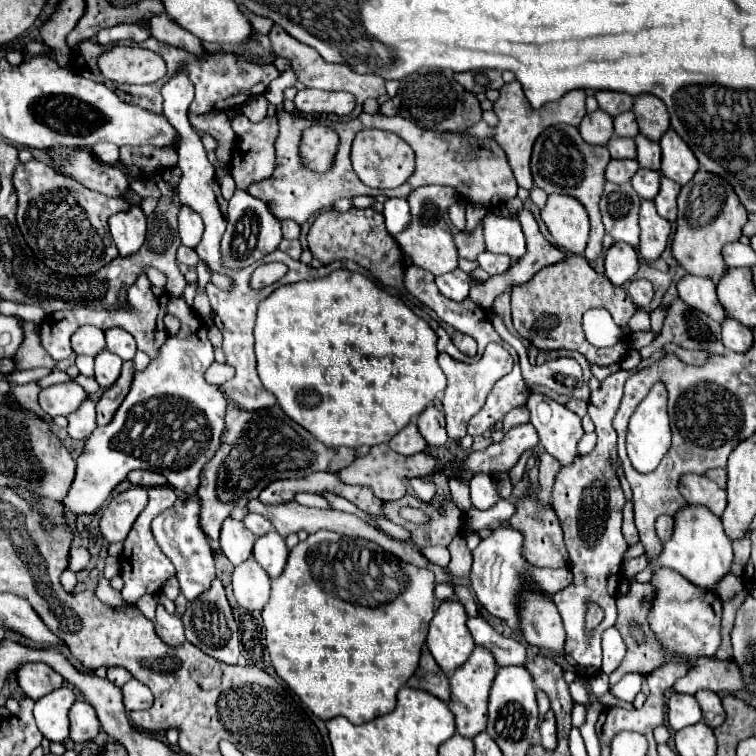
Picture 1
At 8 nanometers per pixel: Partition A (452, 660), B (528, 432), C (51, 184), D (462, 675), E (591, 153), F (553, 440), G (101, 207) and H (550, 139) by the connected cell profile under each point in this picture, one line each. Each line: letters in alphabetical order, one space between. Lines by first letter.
A
B
C G
D
E H
F

